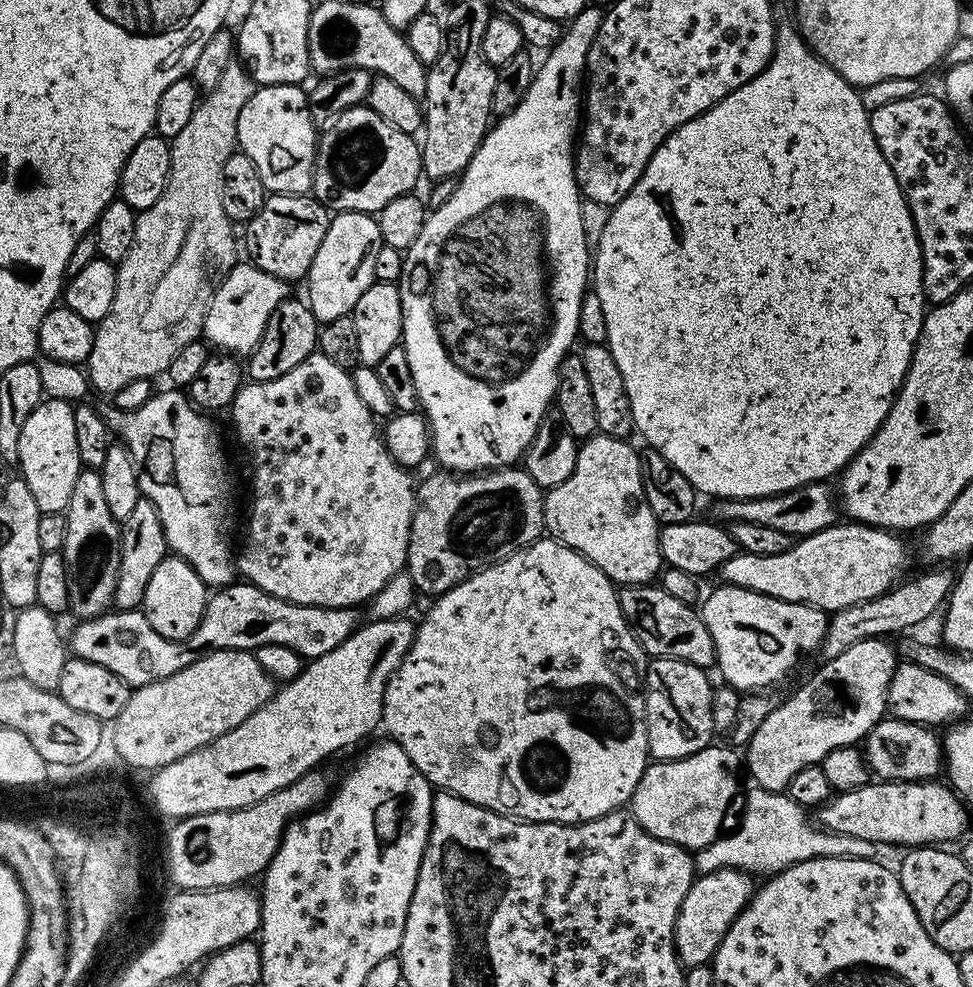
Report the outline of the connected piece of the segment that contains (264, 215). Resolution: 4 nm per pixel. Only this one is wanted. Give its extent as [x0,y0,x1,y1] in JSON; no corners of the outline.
[242,194,330,282]

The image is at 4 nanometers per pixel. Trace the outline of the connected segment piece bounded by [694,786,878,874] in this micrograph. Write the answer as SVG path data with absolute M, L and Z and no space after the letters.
M749 787L748 801L744 804L744 817L732 833L721 834L705 848L694 852L697 873L717 872L737 868L739 872L775 874L814 858L858 858L870 860L877 855L877 845L866 838L854 838L841 832L829 832L814 823L813 817L784 792L768 792L765 788Z

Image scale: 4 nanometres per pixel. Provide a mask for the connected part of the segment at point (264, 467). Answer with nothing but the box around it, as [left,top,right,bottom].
[230,350,416,608]

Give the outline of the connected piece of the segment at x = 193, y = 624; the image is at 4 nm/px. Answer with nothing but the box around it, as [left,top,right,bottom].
[142,554,210,640]

